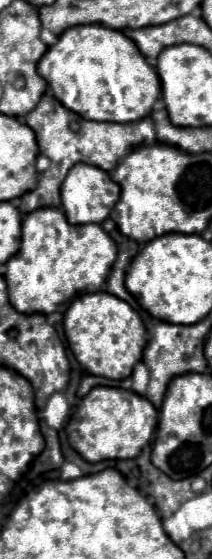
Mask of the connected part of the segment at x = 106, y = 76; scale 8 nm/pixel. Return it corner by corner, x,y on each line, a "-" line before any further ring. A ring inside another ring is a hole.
100,24
72,26
64,34
60,34
58,42
50,46
48,52
42,56
38,64
38,72
54,90
56,100
60,100
68,110
80,114
82,118
96,120
96,122
122,122
124,124
124,122
142,120
152,112
152,106
162,92
158,72
146,62
146,58
140,54
136,44
128,36
124,36
124,32
112,30

